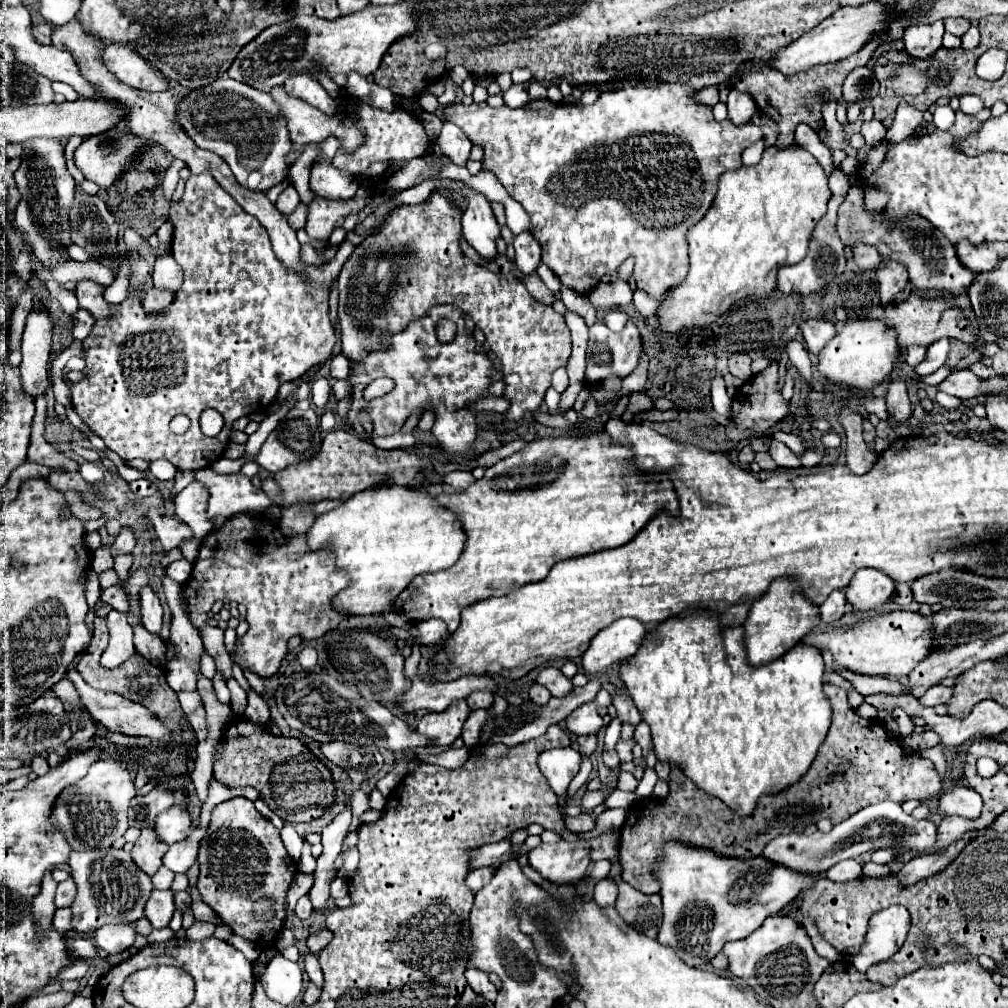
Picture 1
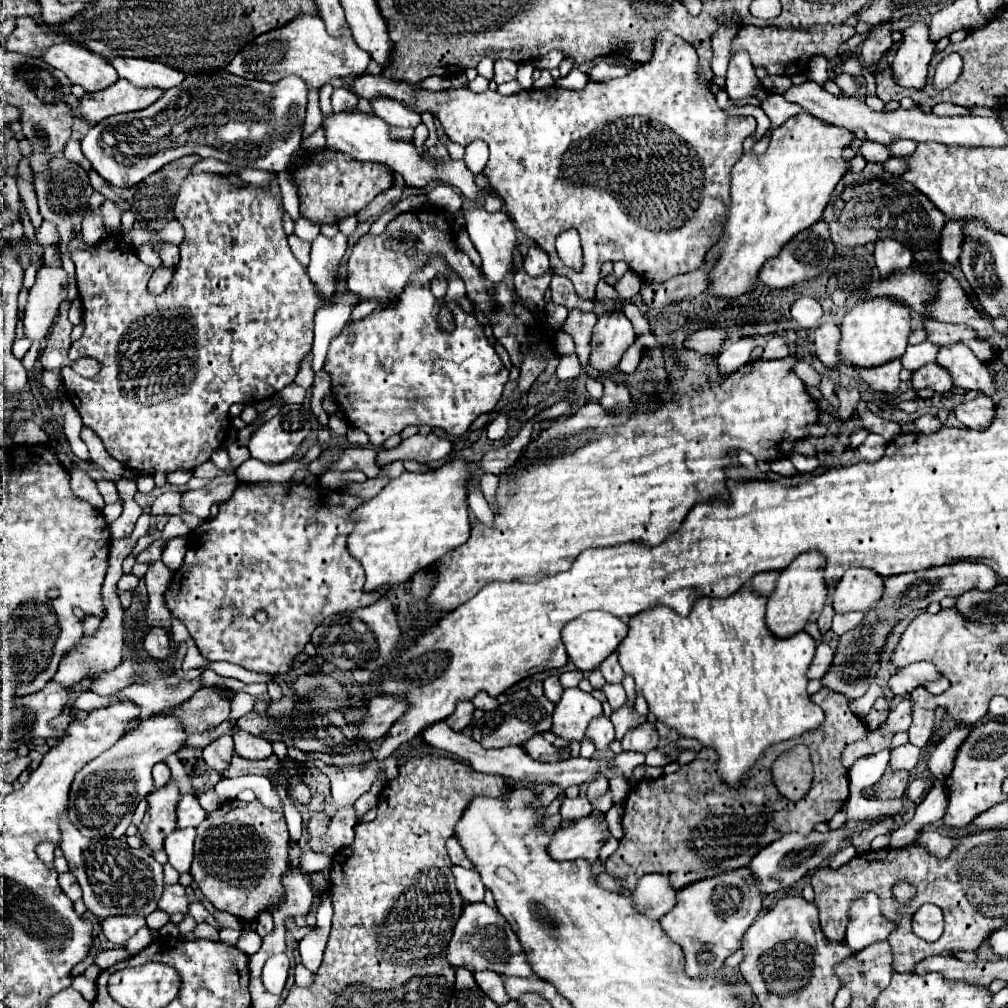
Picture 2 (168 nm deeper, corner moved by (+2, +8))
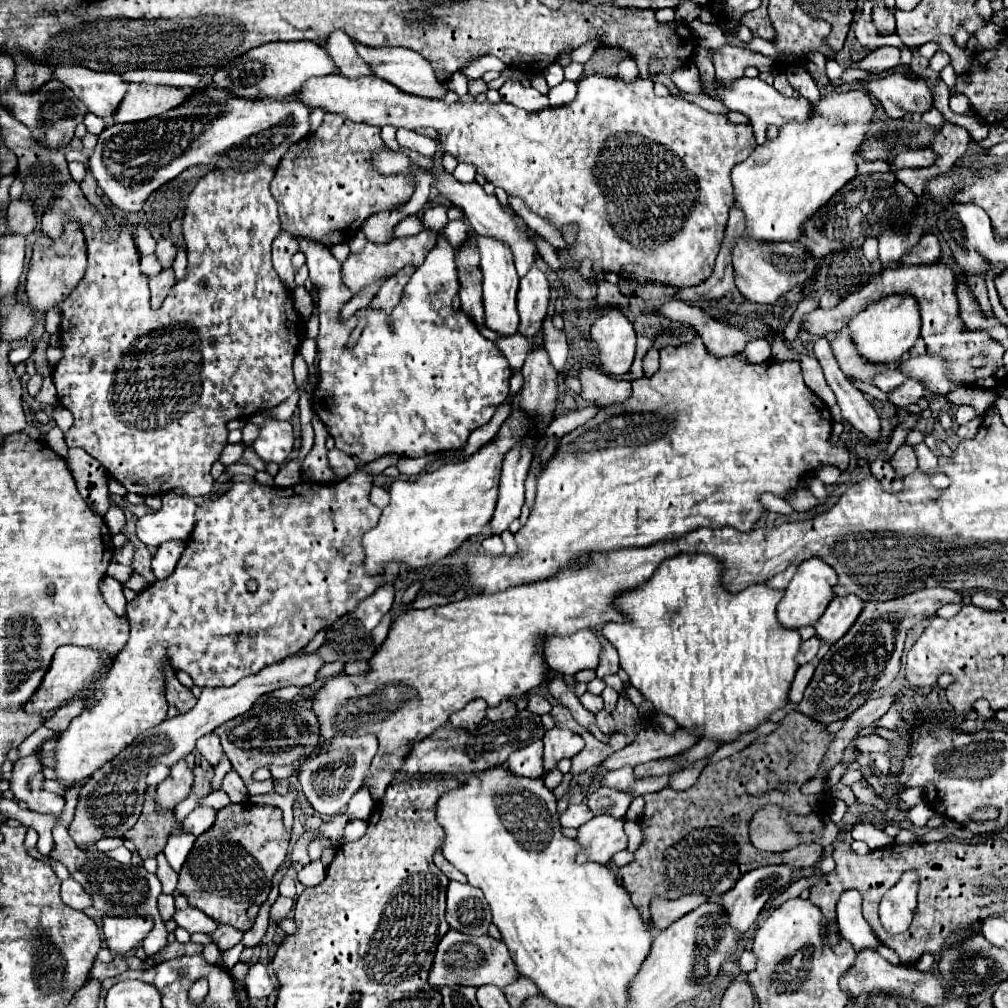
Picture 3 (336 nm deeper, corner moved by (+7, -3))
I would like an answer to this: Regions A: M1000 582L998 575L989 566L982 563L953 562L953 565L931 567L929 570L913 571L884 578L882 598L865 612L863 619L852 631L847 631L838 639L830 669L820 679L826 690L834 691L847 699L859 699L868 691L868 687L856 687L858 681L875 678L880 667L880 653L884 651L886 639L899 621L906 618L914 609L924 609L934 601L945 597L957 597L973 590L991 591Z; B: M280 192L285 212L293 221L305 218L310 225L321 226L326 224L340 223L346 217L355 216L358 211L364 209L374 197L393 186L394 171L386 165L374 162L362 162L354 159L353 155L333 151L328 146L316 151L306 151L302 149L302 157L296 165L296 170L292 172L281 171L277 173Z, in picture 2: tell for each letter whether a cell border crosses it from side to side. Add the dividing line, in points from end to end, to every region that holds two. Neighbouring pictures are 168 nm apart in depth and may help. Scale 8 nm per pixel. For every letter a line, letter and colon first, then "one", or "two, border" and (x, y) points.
A: one
B: two, border (291, 172), (290, 178), (297, 192), (298, 210), (301, 217)

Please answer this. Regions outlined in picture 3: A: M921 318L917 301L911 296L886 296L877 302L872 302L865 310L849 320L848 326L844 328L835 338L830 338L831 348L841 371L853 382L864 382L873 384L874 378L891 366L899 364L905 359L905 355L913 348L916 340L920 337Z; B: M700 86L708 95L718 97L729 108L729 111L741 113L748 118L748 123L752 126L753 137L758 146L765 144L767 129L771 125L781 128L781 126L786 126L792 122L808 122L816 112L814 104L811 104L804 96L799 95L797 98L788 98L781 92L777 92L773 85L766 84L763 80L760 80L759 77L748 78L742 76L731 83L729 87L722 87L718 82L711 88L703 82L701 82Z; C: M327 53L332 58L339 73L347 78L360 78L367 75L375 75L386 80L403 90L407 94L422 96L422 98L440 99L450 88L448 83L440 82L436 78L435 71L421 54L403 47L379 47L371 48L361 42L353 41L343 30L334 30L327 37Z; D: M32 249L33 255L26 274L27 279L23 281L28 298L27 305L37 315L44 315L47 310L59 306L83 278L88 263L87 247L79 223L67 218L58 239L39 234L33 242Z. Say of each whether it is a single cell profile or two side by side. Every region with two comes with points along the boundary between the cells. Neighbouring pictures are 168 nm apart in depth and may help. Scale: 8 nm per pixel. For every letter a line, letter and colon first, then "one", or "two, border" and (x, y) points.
A: two, border (847, 327), (854, 348), (862, 358), (872, 363), (885, 363), (890, 366)
B: one
C: two, border (354, 41), (353, 46), (356, 53), (373, 74)
D: one

